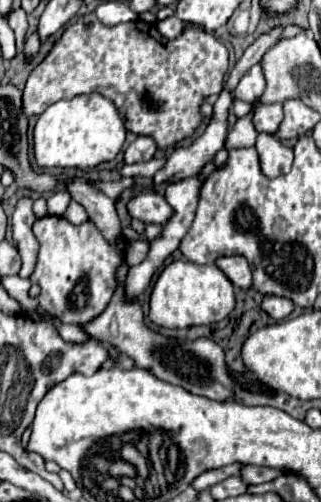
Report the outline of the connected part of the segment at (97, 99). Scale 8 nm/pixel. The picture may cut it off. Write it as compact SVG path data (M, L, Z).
M91 93L91 95L77 95L73 99L61 99L53 103L45 113L39 115L35 129L33 129L33 155L39 167L43 169L91 169L99 163L115 159L115 155L121 151L125 141L125 125L123 119L117 113L117 107L103 95Z

